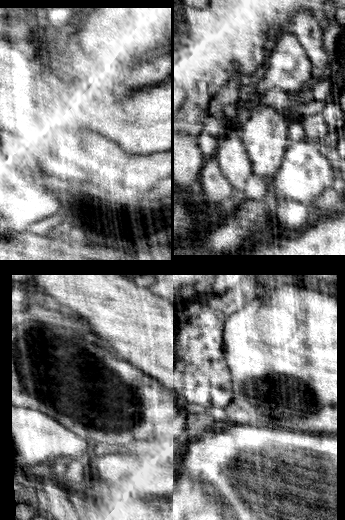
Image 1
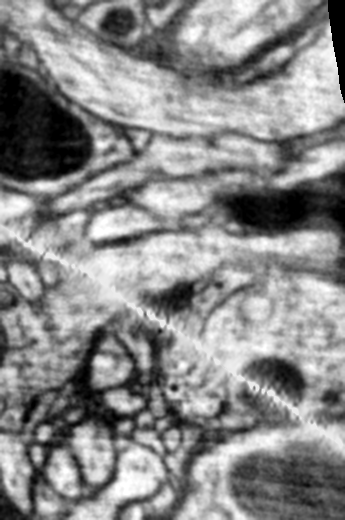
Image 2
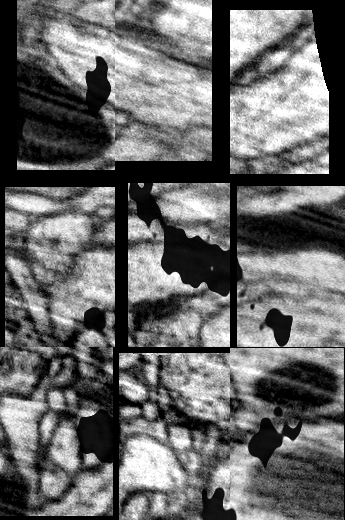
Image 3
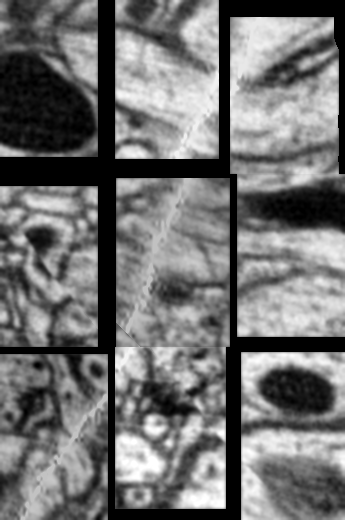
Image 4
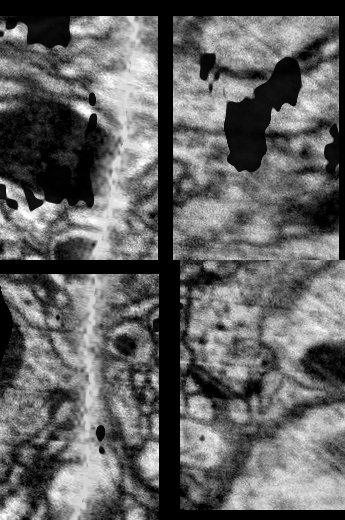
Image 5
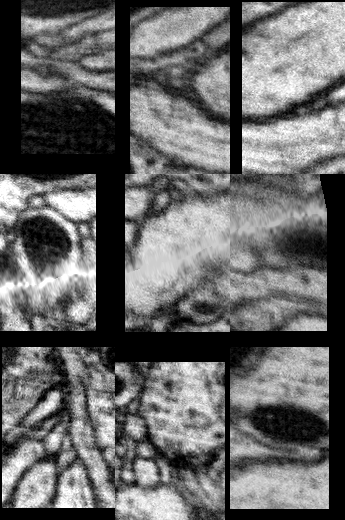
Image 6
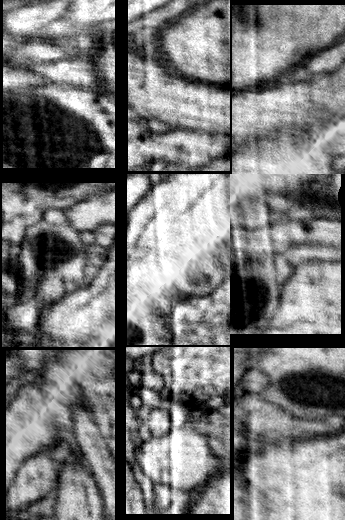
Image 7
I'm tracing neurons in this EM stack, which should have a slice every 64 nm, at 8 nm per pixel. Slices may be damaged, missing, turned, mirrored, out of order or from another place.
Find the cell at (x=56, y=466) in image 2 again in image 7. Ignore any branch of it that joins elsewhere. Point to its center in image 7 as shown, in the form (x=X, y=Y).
(x=36, y=478)

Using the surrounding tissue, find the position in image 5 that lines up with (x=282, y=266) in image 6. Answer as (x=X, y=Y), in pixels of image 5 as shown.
(x=317, y=236)

